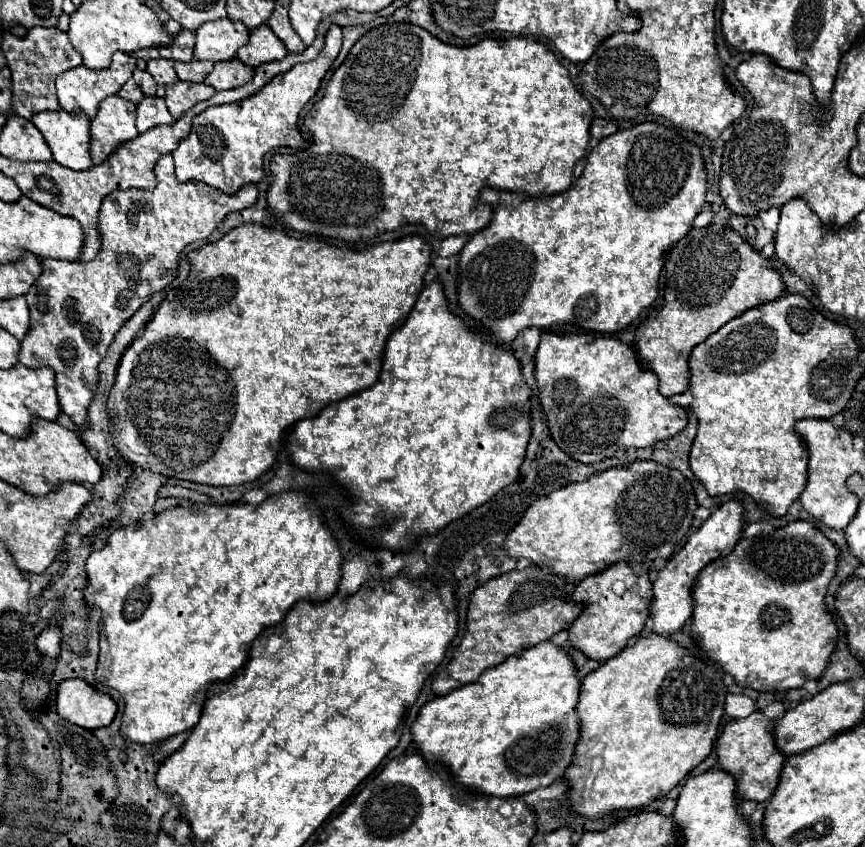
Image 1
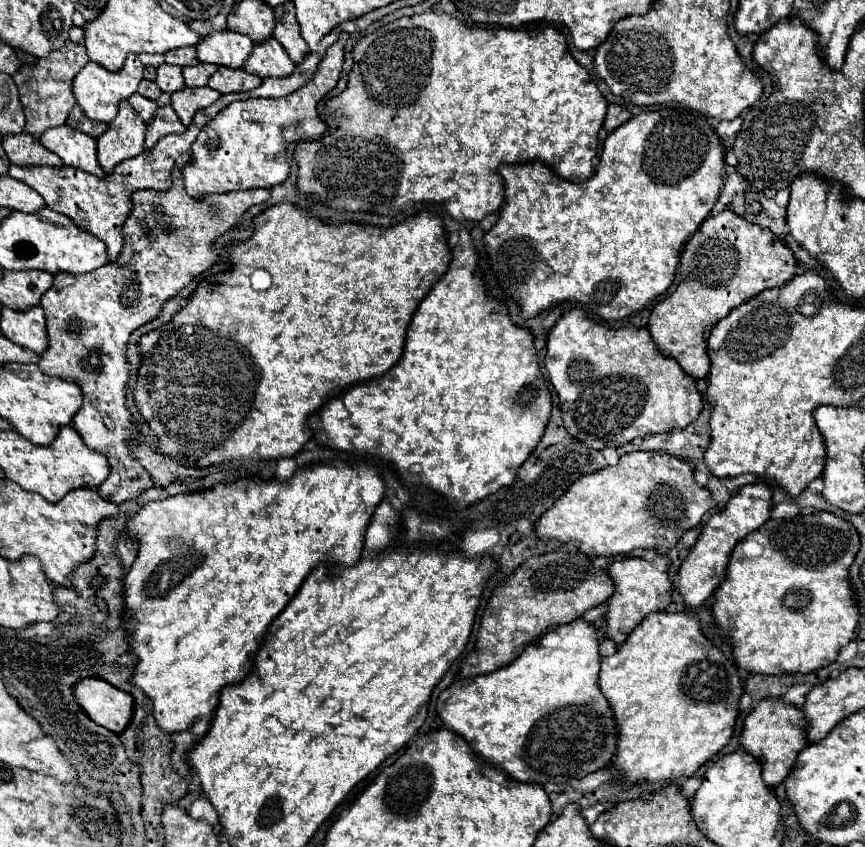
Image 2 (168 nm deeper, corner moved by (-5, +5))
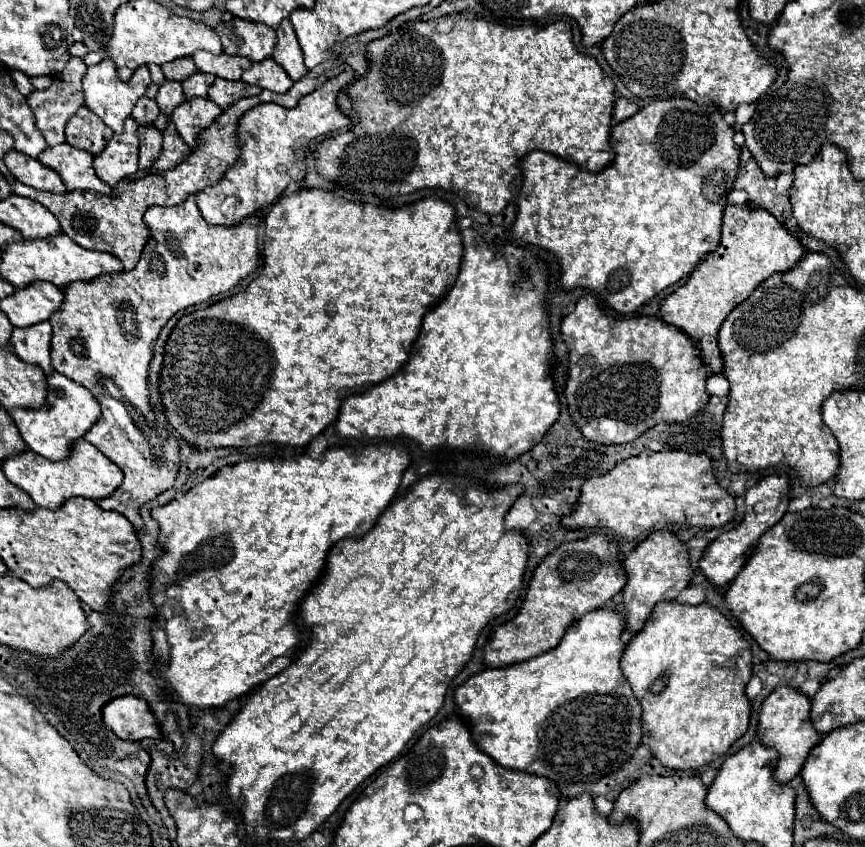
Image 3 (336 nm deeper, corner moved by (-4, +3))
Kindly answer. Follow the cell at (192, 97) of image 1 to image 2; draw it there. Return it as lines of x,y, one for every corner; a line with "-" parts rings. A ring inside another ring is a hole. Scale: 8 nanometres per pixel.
204,85
204,87
184,87
184,89
178,89
178,91
172,93
172,107
174,107
176,115
180,117
180,121
184,125
188,125
196,111
200,111
202,107
208,107
218,97
220,97
218,91
214,91
208,85

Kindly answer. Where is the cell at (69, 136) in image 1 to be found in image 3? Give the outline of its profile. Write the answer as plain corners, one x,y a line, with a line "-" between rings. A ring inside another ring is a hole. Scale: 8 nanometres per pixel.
69,143
49,147
45,153
41,153
39,161
61,175
67,191
93,191
101,195
113,191
95,175
93,155
73,149

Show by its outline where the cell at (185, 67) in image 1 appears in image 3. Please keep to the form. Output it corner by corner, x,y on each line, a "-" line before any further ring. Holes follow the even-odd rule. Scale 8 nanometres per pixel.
195,73
187,81
183,81
183,93
187,99
195,97
207,97
207,89
213,85
215,77
209,77
207,73

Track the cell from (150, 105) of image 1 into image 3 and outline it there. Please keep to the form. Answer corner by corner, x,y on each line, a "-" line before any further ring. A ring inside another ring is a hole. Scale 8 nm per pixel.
169,121
167,129
163,133
163,151
161,151
161,157
153,163
153,167
159,169
159,171
169,171
175,165
183,163
189,157
189,153
191,153
191,149
185,145
185,141
181,141
179,133
175,131
175,125

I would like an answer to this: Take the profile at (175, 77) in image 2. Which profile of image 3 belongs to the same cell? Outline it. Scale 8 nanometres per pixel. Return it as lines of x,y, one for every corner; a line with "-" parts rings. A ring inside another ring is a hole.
165,81
159,87
159,95
157,95
155,101
157,101
161,113
171,119
173,111
177,109
177,105
185,103
185,95
183,95
183,89
181,89
181,83
177,83
177,81

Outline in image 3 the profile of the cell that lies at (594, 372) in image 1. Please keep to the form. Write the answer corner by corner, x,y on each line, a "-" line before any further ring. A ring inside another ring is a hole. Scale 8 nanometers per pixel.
587,293
579,299
575,311
563,319
561,337
569,347
569,381
565,389
569,413
573,413
573,421
577,421
577,427
589,441
601,445
629,443
661,421
687,421
709,401
705,389
709,371
701,359
701,349
687,333
659,317
615,317
605,313
595,297

